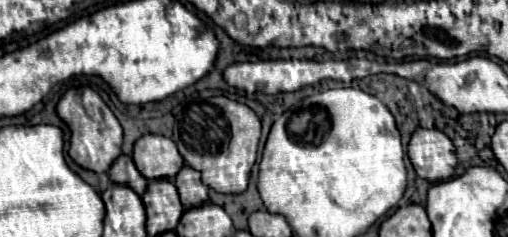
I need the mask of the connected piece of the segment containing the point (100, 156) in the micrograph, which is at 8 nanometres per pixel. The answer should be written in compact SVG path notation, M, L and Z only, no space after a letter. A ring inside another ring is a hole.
M81 87L81 89L69 89L59 105L57 105L57 113L59 117L69 125L71 129L71 159L81 165L83 169L95 171L95 173L103 173L109 171L111 163L121 155L121 143L123 143L123 129L121 123L117 121L117 117L113 115L113 111L105 105L105 101L99 97L99 93L95 93L91 87ZM87 155L87 157L95 157L93 163L79 163L79 157Z

